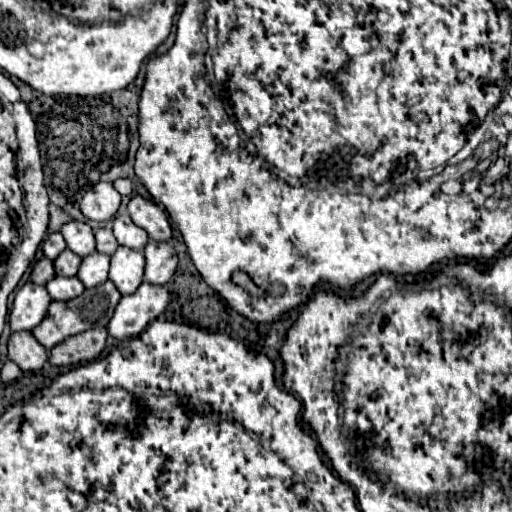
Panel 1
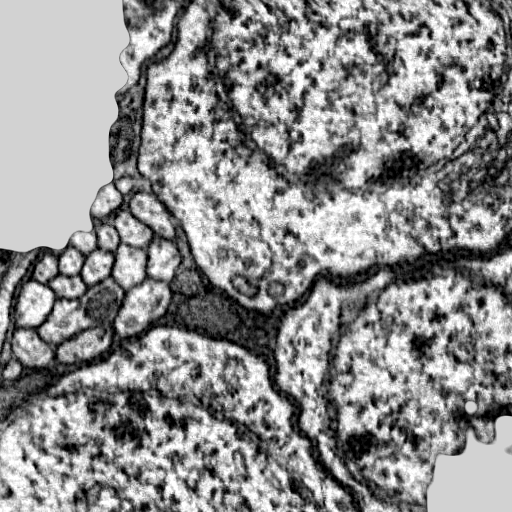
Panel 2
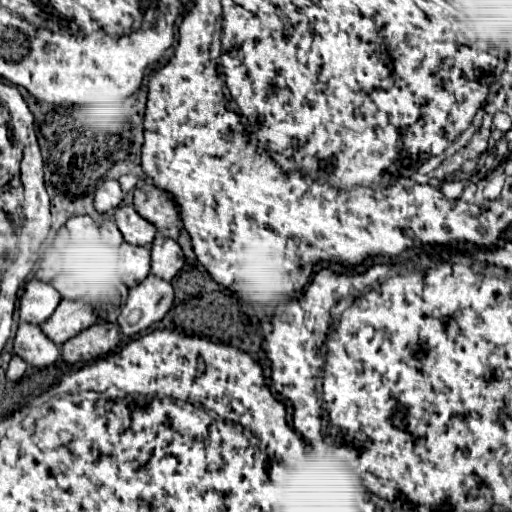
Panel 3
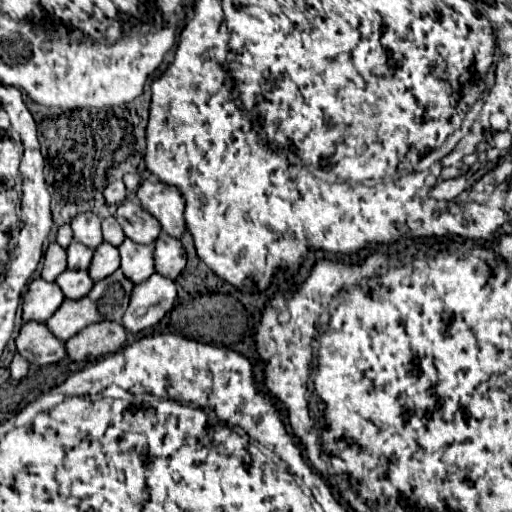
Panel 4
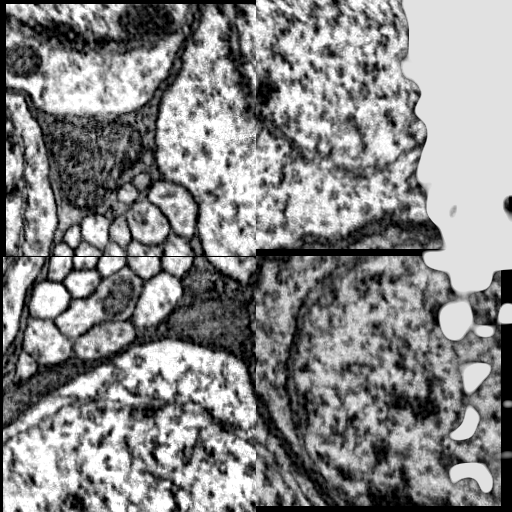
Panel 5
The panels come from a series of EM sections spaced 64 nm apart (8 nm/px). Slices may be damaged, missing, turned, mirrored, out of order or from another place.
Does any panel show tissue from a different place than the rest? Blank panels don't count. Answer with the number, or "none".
none

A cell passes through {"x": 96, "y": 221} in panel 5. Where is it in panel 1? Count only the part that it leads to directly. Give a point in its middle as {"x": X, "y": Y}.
{"x": 80, "y": 237}

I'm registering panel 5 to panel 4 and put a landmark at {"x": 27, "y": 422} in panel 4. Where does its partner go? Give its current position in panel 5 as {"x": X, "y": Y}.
{"x": 30, "y": 423}

